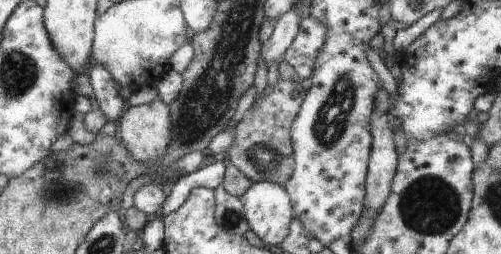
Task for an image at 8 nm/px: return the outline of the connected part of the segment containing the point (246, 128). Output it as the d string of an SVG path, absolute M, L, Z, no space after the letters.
M279 78L275 86L267 87L255 109L250 110L236 126L237 140L227 161L235 164L254 183L273 182L285 188L294 176L295 162L290 130L303 98L305 89L301 88L301 84L295 84L295 81Z

